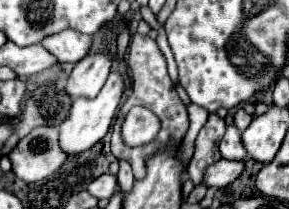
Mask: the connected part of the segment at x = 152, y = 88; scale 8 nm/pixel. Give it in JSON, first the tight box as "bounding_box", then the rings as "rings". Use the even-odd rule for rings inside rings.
{"bounding_box":[112,34,188,178],"rings":[[[132,34],[130,36],[130,50],[128,50],[126,62],[128,62],[128,68],[132,72],[132,102],[124,102],[124,106],[118,112],[118,118],[116,118],[116,124],[114,124],[114,132],[112,132],[112,154],[116,158],[128,160],[132,164],[134,176],[142,178],[144,176],[144,160],[146,160],[146,156],[150,156],[150,154],[158,152],[162,146],[166,146],[168,138],[172,138],[172,136],[182,138],[186,134],[186,130],[188,130],[188,112],[186,112],[186,106],[182,104],[182,100],[178,98],[178,94],[174,92],[174,86],[172,86],[170,76],[166,72],[166,60],[164,60],[158,44],[150,36],[142,36],[142,34]],[[132,106],[144,106],[144,108],[152,110],[162,122],[162,128],[160,128],[158,136],[150,144],[144,144],[144,146],[138,146],[138,148],[128,148],[122,142],[122,136],[120,136],[120,126],[124,122],[124,116],[126,116],[126,112]]]}

